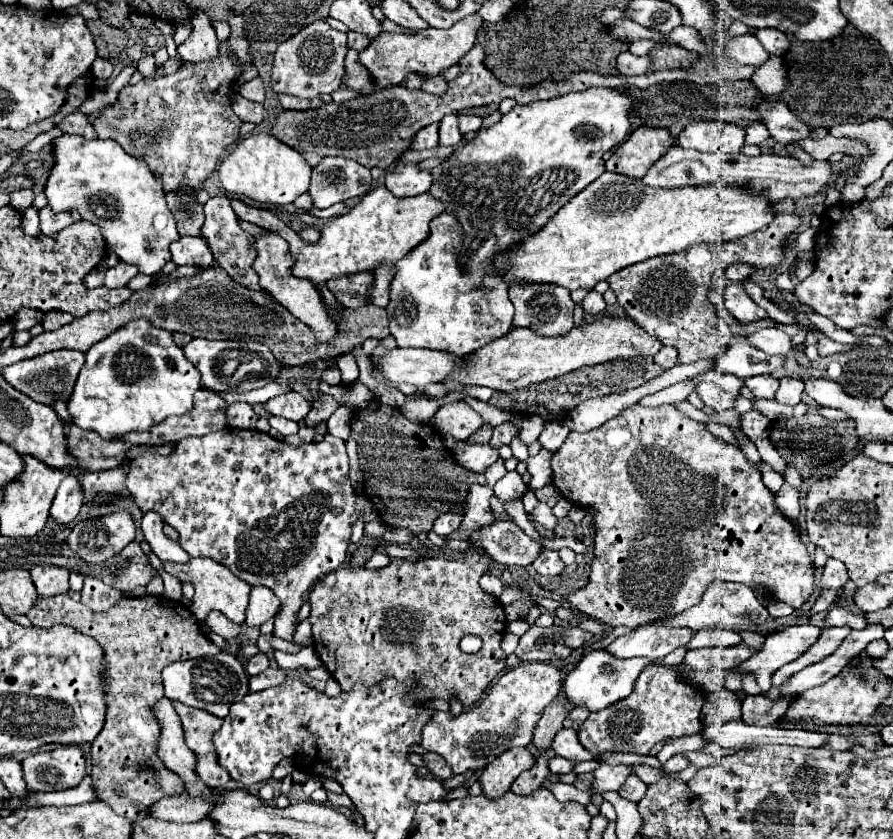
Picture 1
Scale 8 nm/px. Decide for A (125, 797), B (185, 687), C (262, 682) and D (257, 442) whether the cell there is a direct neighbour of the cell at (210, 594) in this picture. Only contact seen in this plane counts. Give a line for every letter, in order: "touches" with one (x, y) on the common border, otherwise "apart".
A: touches (193, 613)
B: apart
C: apart
D: touches (224, 566)

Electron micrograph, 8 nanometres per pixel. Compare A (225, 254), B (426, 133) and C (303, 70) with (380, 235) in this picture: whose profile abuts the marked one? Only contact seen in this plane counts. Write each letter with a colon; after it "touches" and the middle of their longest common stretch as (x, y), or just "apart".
A: touches (233, 209)
B: apart
C: apart

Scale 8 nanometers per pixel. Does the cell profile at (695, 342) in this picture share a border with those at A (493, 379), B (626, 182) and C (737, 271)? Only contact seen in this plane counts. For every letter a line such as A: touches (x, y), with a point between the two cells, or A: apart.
A: touches (644, 328)
B: touches (695, 246)
C: touches (740, 263)

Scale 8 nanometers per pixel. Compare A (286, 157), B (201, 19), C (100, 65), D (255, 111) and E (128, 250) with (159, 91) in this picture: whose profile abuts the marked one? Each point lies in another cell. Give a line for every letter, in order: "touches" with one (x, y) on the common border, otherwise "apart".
A: touches (226, 153)
B: touches (204, 60)
C: apart
D: touches (233, 104)
E: touches (137, 159)

